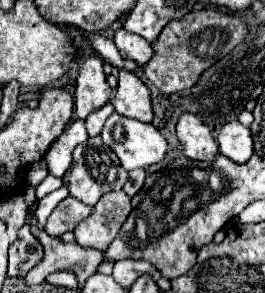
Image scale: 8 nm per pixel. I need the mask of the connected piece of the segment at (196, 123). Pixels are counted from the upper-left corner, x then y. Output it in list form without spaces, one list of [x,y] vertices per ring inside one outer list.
[[[185,112],[177,124],[177,138],[183,146],[183,152],[191,160],[213,160],[219,152],[215,138],[209,128],[201,122],[199,116]]]

